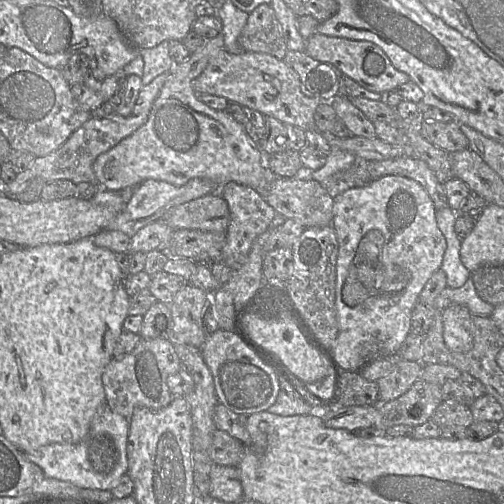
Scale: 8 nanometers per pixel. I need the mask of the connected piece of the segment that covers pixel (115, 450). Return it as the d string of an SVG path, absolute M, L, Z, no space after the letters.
M103 405L93 417L87 435L78 443L52 443L31 451L23 451L26 458L39 466L47 477L70 482L81 488L112 490L119 479L127 474L128 455L127 443L129 434L129 420L114 412L107 405Z

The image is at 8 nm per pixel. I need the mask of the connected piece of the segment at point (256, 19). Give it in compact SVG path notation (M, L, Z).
M261 4L249 13L238 43L243 51L266 53L282 60L288 51L280 23L270 4Z

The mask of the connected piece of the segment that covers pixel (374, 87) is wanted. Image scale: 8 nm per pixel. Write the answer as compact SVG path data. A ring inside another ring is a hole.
M315 32L306 39L305 51L315 60L334 65L342 74L368 91L389 92L411 80L407 73L399 71L392 65L379 46L370 41L333 37Z

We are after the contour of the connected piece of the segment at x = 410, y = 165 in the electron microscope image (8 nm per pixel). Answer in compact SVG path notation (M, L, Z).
M399 157L384 161L366 161L371 181L386 175L396 175L418 182L432 199L436 210L447 207L444 186L430 167L418 157Z

